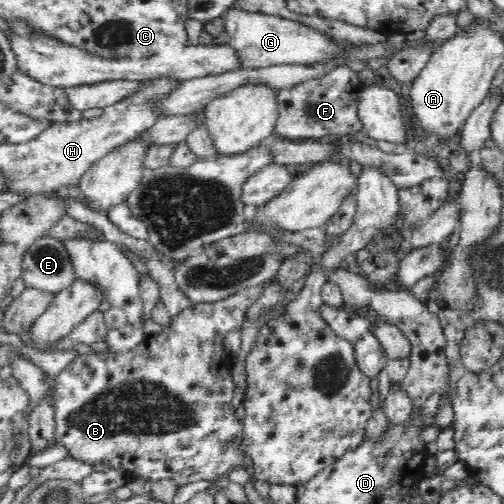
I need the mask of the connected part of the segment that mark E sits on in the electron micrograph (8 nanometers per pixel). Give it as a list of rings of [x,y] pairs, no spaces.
[[[44,236],[27,248],[20,277],[26,287],[37,288],[52,295],[70,288],[77,280],[66,245]]]

